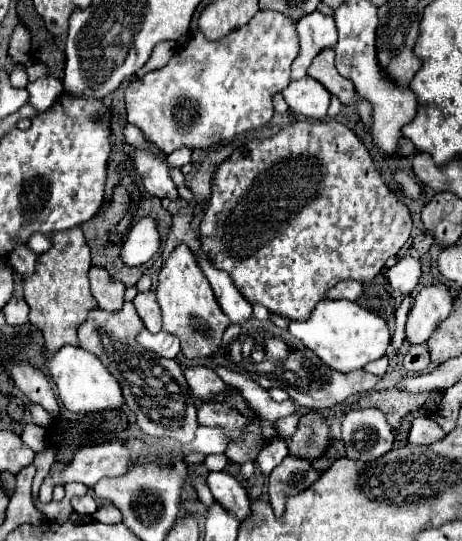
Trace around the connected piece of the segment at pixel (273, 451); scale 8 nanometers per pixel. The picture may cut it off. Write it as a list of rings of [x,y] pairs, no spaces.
[[[273,439],[273,441],[269,441],[269,443],[263,445],[263,449],[259,451],[259,455],[257,455],[255,461],[257,461],[259,469],[265,475],[269,475],[283,461],[283,457],[287,457],[287,455],[289,455],[289,451],[287,451],[285,439]]]

